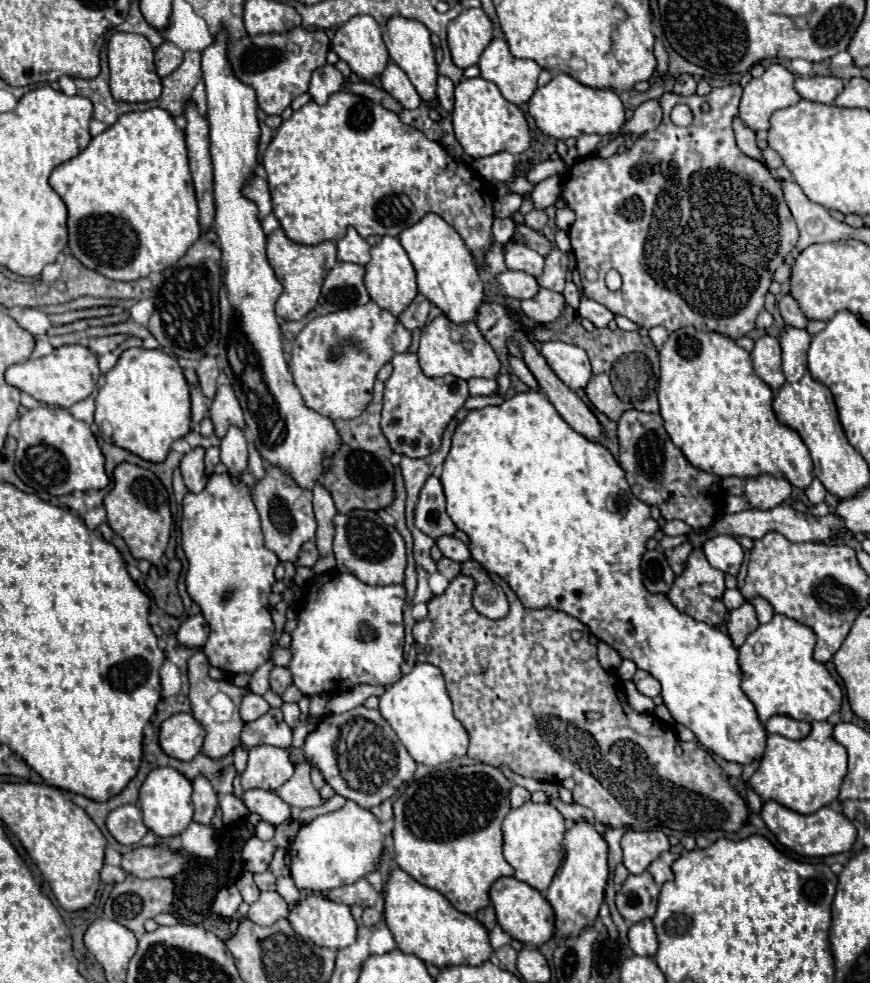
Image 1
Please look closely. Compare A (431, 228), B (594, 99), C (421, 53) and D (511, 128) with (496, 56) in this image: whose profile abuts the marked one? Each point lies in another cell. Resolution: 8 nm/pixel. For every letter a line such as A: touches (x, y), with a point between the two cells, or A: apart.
A: apart
B: touches (532, 94)
C: apart
D: touches (499, 90)

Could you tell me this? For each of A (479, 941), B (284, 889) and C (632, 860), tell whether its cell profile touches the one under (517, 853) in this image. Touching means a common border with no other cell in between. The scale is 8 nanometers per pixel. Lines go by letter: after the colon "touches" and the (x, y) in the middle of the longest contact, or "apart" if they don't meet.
A: apart
B: apart
C: apart

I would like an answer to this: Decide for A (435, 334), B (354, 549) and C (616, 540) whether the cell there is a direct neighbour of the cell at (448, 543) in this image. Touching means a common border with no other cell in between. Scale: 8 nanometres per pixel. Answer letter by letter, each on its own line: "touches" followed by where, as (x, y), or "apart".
A: apart
B: apart
C: touches (469, 549)

